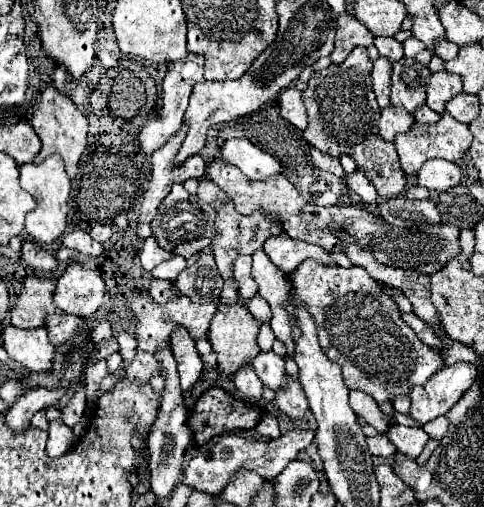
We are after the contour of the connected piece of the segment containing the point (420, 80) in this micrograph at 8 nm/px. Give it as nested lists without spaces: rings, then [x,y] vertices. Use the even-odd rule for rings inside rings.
[[[402,58],[392,66],[392,94],[390,104],[402,106],[414,118],[416,110],[426,102],[426,80],[430,70],[416,58]]]

